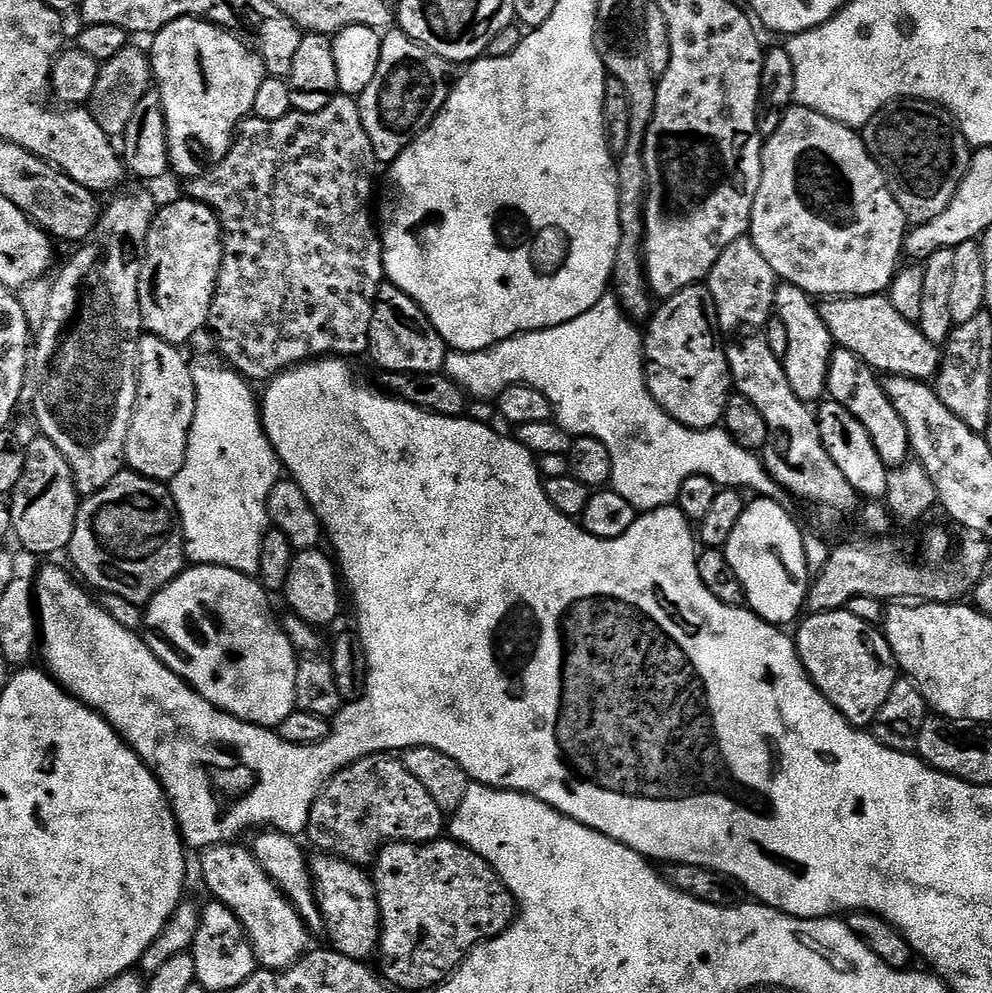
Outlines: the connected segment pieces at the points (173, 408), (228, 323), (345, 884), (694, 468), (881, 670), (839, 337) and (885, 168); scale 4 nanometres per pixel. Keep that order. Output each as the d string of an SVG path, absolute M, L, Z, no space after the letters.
M141 335L136 346L138 361L138 387L136 390L136 405L130 422L130 434L126 434L126 450L124 451L125 465L131 471L151 480L170 482L182 470L186 462L188 435L194 422L196 409L196 391L192 378L192 368L183 356L181 349L174 344L167 344L162 338Z
M337 94L332 97L330 103L322 110L317 112L298 112L291 111L287 116L283 116L280 120L258 120L255 118L248 118L241 123L238 129L238 135L235 137L232 148L224 155L224 159L220 163L215 164L202 176L197 176L191 181L192 192L190 192L191 199L199 200L201 204L207 204L216 214L218 227L222 233L222 243L224 245L224 255L220 257L220 273L218 274L218 282L216 283L216 293L212 299L210 306L210 314L208 315L207 327L213 328L216 331L216 340L220 343L220 352L225 356L227 363L231 365L235 371L239 372L241 376L247 378L249 381L261 380L267 382L273 376L280 375L281 372L286 372L290 368L295 368L305 362L311 362L317 358L353 358L352 356L365 355L368 352L368 339L370 338L370 318L374 310L374 302L376 295L380 289L380 285L385 283L386 277L384 274L384 245L382 243L381 233L378 228L372 225L372 164L376 160L374 150L370 146L370 140L362 126L362 118L360 117L359 103L353 97L343 94Z
M327 854L313 855L310 860L312 886L316 893L316 904L320 908L320 917L324 920L323 931L328 932L331 951L342 954L351 960L367 961L368 955L377 951L380 942L380 900L376 897L376 886L371 875L361 867Z
M606 294L594 302L586 314L578 314L578 318L562 326L541 332L522 332L477 352L449 351L442 372L469 397L477 396L480 400L495 401L515 384L525 384L541 392L550 402L555 423L565 428L569 436L588 436L606 446L606 450L610 451L611 491L621 494L638 512L653 512L656 508L675 505L682 482L695 476L708 476L721 489L756 492L752 494L765 500L783 501L786 493L768 473L763 459L757 453L738 446L738 442L731 440L723 427L717 426L711 430L688 428L656 405L644 377L642 332L636 328L639 327L628 319L615 295Z
M847 608L805 615L799 621L796 630L797 632L794 632L796 653L800 655L800 662L808 671L808 677L812 679L816 689L848 719L853 728L864 730L875 724L876 715L882 710L886 698L890 698L890 690L898 679L898 665L892 659L892 651L884 639L883 631L862 622L862 618L854 618L854 614L850 614Z
M887 295L878 296L841 296L828 298L819 305L822 322L826 322L826 330L830 330L833 345L850 350L862 362L866 362L877 373L885 377L905 376L911 380L928 382L940 371L941 349L926 334L922 334L913 321L902 318L898 310L888 301Z
M907 99L893 102L884 108L862 129L864 145L868 153L876 159L876 165L882 170L888 188L894 194L898 206L902 206L902 214L906 214L909 225L934 222L946 206L954 198L956 188L960 184L959 175L952 176L952 132L948 129L949 121L943 120L941 109L927 100Z

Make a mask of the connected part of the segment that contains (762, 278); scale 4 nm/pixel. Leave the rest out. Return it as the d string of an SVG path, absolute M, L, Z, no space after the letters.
M751 237L736 239L722 252L706 277L706 287L716 306L717 327L723 333L734 332L739 326L748 326L750 330L765 327L775 309L777 283L778 277L758 253Z

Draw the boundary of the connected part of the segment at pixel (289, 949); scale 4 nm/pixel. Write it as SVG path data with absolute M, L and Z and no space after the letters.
M217 846L199 853L200 876L206 887L212 891L211 899L225 904L244 928L244 934L252 943L256 963L264 970L291 968L302 954L309 951L310 929L304 923L296 907L280 893L280 888L266 875L247 847Z

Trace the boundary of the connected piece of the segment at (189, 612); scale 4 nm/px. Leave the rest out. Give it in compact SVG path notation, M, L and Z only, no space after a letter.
M213 564L188 566L185 567L179 576L175 576L143 609L144 625L142 629L142 639L150 651L164 663L164 666L170 669L174 674L178 674L183 678L203 700L208 700L209 703L213 704L216 708L220 708L221 711L238 717L239 720L246 721L247 724L259 724L262 728L276 730L279 729L280 723L284 721L291 712L297 711L294 686L296 685L298 653L296 649L292 647L292 643L288 641L288 636L285 634L278 616L276 620L275 614L272 613L272 608L268 605L268 600L270 600L269 593L265 592L259 579L243 576L240 572L235 572L222 566L214 566Z

